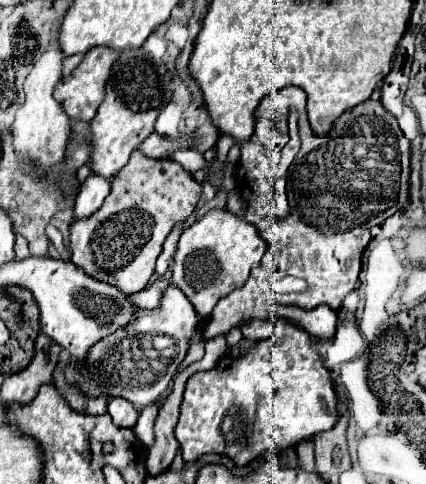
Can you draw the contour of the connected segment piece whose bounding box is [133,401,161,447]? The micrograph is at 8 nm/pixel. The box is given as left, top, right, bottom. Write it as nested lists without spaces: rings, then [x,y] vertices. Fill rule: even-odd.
[[[161,401],[159,403],[151,403],[147,407],[143,407],[141,411],[141,417],[135,425],[135,435],[149,447],[153,443],[153,423],[155,423],[155,417],[157,417],[157,411],[161,407]]]

